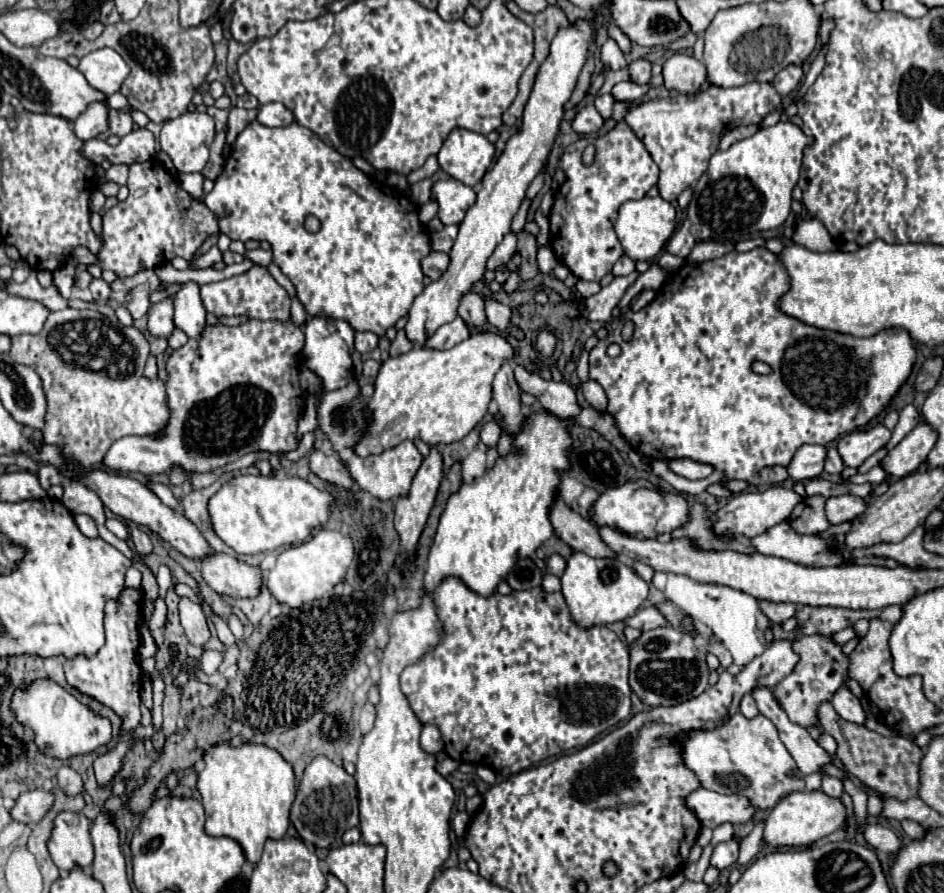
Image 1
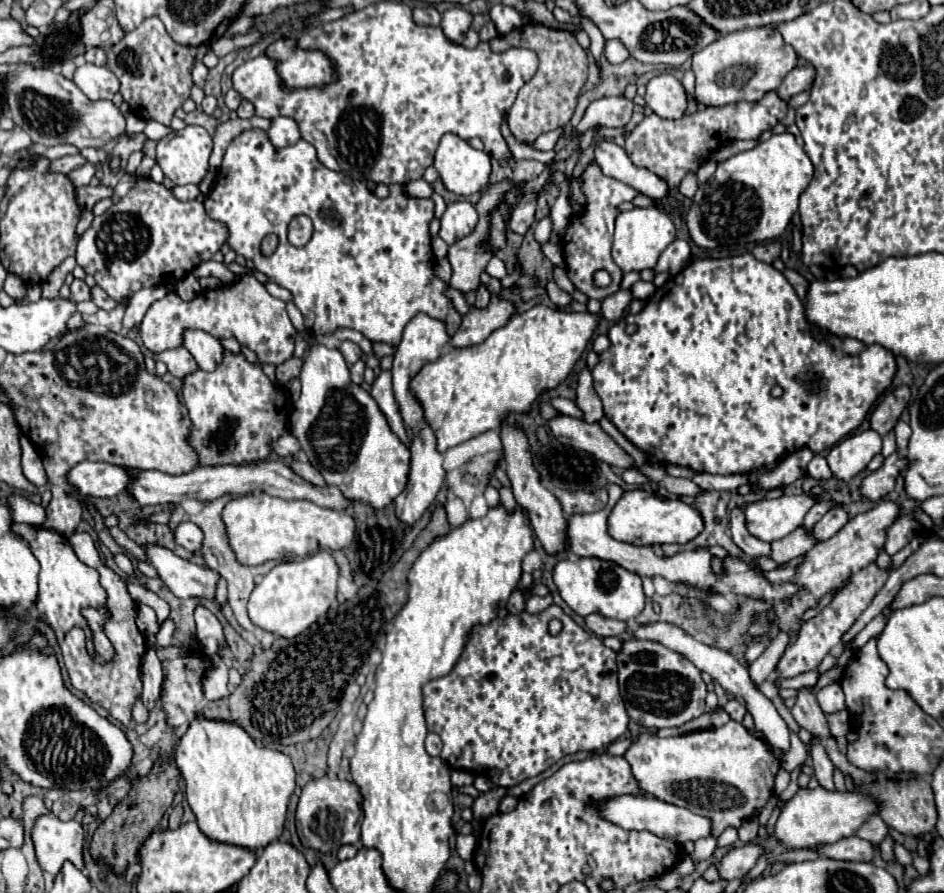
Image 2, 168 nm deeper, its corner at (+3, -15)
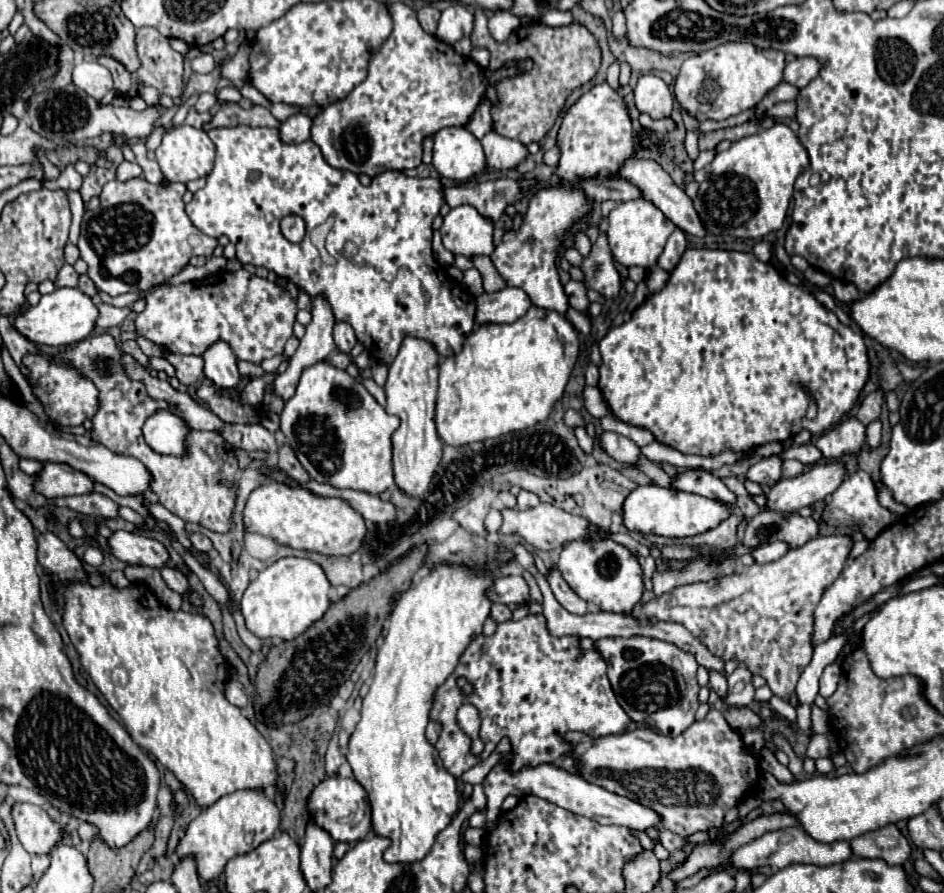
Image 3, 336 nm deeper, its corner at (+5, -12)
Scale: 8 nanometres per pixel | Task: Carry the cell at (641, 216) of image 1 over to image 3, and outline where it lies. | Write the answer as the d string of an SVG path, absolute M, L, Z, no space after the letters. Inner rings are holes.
M636 198L628 202L620 202L608 216L608 242L614 254L614 260L622 266L642 266L650 268L656 264L668 236L674 232L674 224L648 200Z

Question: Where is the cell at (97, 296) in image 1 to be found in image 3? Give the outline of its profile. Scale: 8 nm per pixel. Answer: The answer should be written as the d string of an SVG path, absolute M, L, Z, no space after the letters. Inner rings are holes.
M64 264L64 266L62 266L62 270L58 272L56 286L58 286L58 288L62 288L62 286L76 288L76 286L78 286L78 272L76 272L70 264Z

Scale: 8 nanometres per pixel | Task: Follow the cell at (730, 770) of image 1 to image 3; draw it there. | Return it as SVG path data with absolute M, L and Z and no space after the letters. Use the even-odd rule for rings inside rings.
M710 710L704 720L694 722L680 736L670 738L652 728L636 728L616 736L592 738L578 732L568 732L566 740L572 744L574 758L584 766L582 778L592 784L598 784L614 794L628 796L634 802L654 808L662 816L662 828L672 830L680 836L690 836L696 832L706 832L710 826L720 826L724 814L738 806L738 802L752 790L758 790L760 784L760 762L752 754L740 732L736 732L718 710Z

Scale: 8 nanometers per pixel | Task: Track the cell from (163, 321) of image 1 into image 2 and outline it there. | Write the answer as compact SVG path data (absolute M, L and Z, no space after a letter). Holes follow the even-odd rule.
M250 273L238 277L238 281L202 291L192 301L182 301L174 291L166 293L162 299L154 301L140 323L140 337L152 353L166 349L178 349L184 345L184 333L188 329L206 331L218 339L234 337L240 345L246 345L256 353L258 363L280 365L294 353L296 329L286 313L286 303L272 297L262 283L258 283Z

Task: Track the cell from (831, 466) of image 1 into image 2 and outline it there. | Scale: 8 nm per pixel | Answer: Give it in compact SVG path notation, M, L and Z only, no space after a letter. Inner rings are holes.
M822 455L812 457L812 461L808 463L808 475L818 479L818 481L826 481L832 477L832 471L830 471L830 467Z

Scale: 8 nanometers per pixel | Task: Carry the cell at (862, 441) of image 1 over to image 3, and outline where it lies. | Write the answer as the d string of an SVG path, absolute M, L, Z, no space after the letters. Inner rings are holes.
M844 420L836 424L830 432L822 434L816 440L816 448L824 454L828 460L840 460L844 456L854 456L864 448L866 442L866 426L856 420Z

